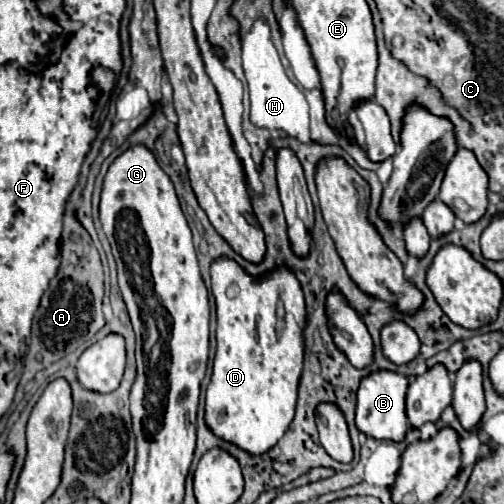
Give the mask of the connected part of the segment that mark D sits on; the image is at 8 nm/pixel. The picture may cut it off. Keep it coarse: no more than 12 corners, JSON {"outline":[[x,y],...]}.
{"outline":[[212,262],[204,422],[264,454],[294,418],[304,294]]}

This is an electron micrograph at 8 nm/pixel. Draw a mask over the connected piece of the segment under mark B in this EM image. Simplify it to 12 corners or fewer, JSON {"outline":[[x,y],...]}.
{"outline":[[380,370],[362,380],[356,428],[402,442],[408,378]]}

